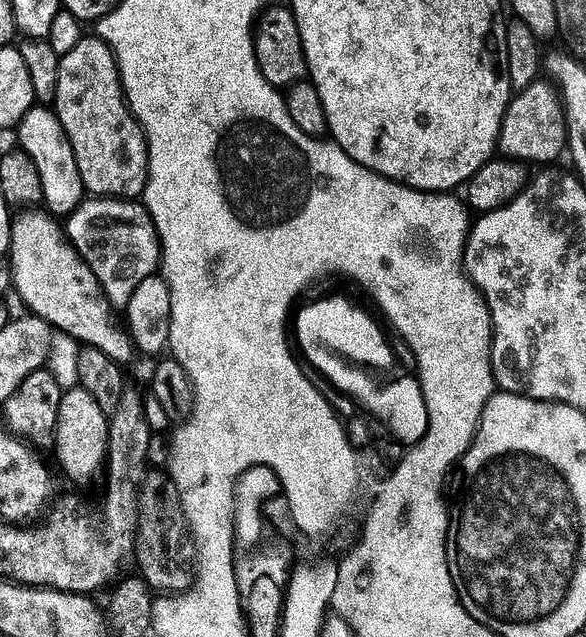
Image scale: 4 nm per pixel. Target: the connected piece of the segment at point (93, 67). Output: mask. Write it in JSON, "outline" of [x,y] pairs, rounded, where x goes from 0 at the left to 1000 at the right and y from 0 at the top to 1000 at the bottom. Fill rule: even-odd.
{"outline":[[[143,57],[137,69],[123,75],[123,82],[106,86],[102,126],[96,130],[89,171],[123,226],[123,239],[130,242],[130,264],[137,267],[137,283],[148,306],[217,314],[235,314],[247,306],[249,286],[256,281],[256,240],[249,210],[215,162],[201,96],[195,93],[184,68],[166,57]]]}

